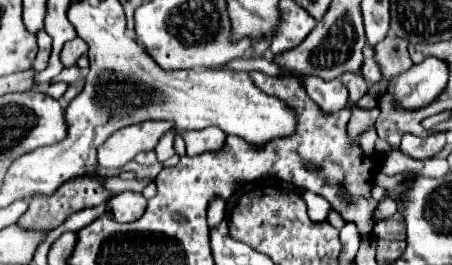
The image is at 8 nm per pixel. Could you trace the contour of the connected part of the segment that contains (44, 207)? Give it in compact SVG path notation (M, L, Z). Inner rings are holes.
M77 177L77 179L65 181L55 193L51 193L47 197L35 195L29 201L27 213L19 219L19 225L33 227L33 229L53 229L53 227L59 227L69 215L73 215L73 213L77 213L81 209L107 203L111 197L115 197L115 193L111 193L109 189L105 189L103 181L105 181L105 177Z

